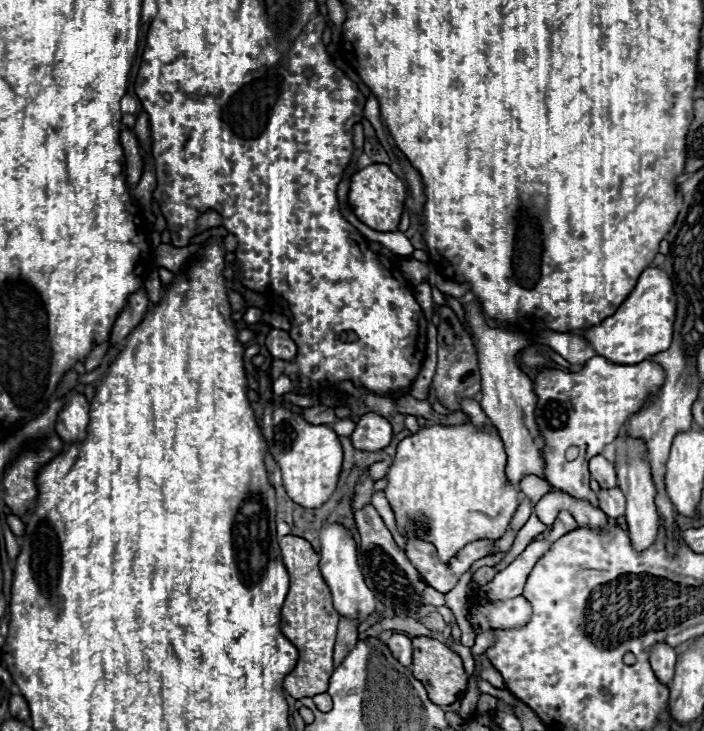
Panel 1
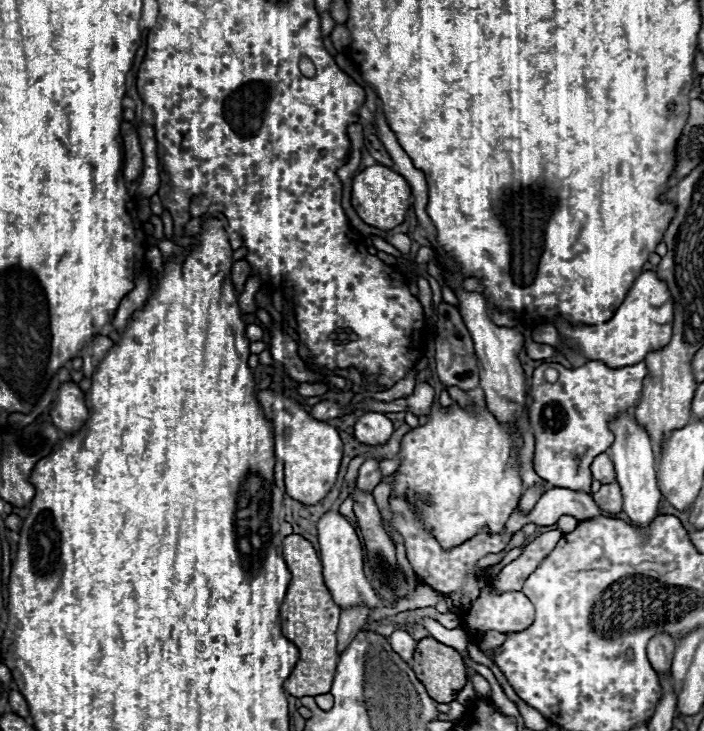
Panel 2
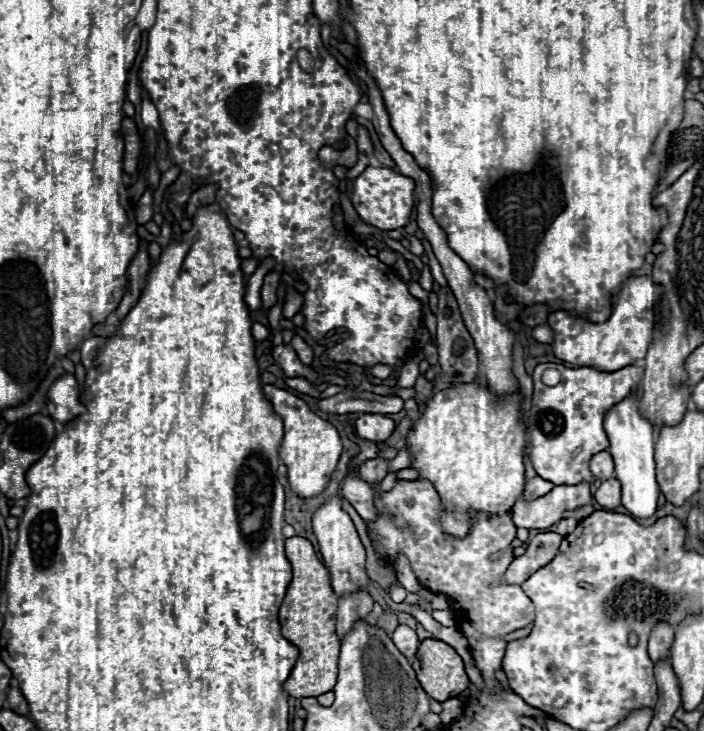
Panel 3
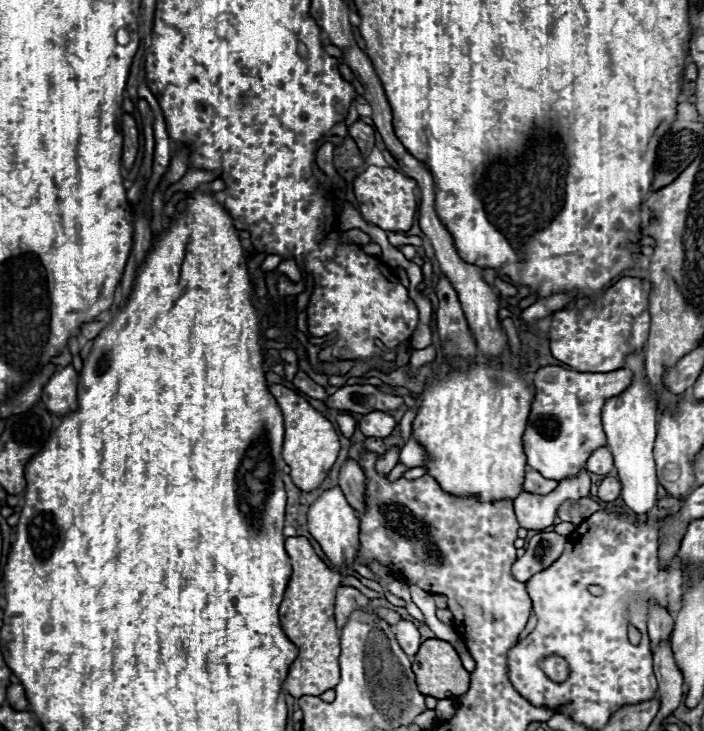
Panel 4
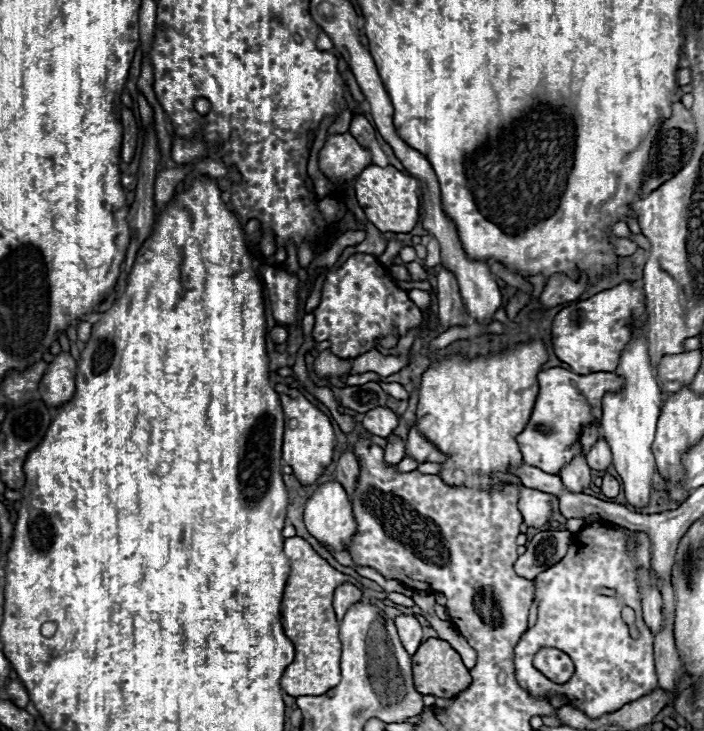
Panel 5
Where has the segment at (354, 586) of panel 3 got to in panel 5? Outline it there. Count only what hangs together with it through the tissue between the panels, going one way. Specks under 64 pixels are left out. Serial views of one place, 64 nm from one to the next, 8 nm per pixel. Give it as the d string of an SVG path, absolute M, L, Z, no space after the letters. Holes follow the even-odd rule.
M330 480L314 490L304 506L304 522L314 538L334 550L346 550L356 522L348 494L340 482Z

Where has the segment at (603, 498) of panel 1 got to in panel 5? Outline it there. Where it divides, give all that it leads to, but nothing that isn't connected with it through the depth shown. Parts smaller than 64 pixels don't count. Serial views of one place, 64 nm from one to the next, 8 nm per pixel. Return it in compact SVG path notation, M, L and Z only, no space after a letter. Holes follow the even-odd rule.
M606 474L600 490L602 490L602 494L604 494L604 496L614 498L614 496L618 496L618 492L620 492L620 482L618 482L612 474Z

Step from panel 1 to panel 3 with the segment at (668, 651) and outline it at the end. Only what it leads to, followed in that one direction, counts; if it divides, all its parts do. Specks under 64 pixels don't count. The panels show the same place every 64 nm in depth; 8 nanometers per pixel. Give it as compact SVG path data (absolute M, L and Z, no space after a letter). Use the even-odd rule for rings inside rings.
M658 620L650 632L650 642L648 642L648 654L650 658L662 660L670 656L670 642L674 642L674 628L666 620Z

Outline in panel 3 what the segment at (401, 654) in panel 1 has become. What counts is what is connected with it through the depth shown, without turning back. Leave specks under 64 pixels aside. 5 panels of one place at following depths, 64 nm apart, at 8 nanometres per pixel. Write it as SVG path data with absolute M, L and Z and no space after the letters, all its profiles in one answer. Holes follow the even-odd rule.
M400 624L394 632L392 632L392 640L398 646L398 650L402 650L402 654L406 654L408 660L412 660L416 656L416 650L420 646L420 640L416 636L416 630L412 630L406 624Z

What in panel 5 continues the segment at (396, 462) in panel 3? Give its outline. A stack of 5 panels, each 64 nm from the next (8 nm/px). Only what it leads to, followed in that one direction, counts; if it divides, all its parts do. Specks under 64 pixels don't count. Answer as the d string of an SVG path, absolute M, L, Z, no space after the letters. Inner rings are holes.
M416 424L410 426L408 440L406 440L406 456L414 456L420 464L422 462L446 462L446 454L442 454L428 438L424 438Z

